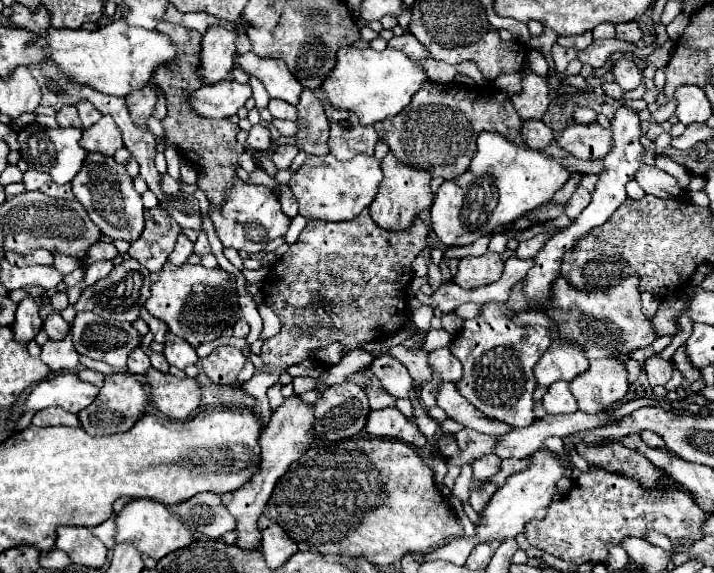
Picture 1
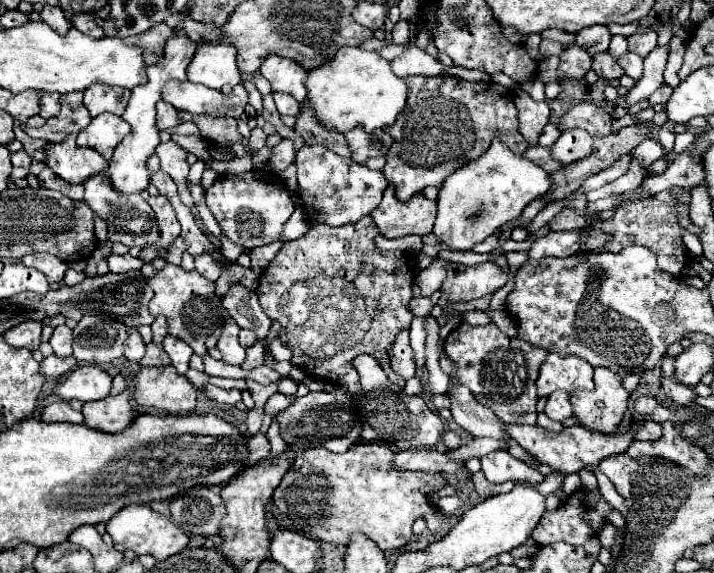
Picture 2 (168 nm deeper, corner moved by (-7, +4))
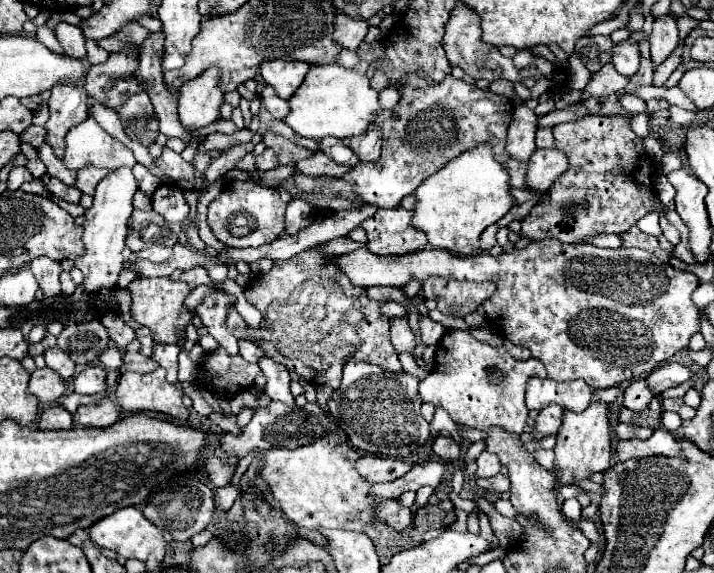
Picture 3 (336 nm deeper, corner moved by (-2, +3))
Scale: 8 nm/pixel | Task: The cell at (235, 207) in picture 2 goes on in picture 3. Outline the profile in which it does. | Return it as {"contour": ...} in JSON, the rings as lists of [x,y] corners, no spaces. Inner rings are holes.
{"contour":[[[227,182],[221,194],[209,204],[209,226],[219,242],[229,248],[263,246],[273,242],[283,232],[285,204],[275,188],[261,186],[257,182]]]}

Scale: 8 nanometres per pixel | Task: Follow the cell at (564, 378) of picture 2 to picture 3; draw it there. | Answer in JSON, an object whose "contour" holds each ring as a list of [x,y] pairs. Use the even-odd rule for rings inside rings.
{"contour":[[[529,380],[525,404],[529,410],[543,410],[549,404],[559,404],[571,412],[583,412],[589,406],[593,390],[583,380],[555,382],[555,380]]]}

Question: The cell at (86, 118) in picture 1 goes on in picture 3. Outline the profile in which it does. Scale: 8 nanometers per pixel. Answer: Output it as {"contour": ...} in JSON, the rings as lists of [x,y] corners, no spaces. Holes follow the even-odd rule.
{"contour":[[[121,48],[109,56],[109,60],[101,66],[91,66],[85,76],[85,90],[91,98],[101,104],[117,110],[127,98],[137,94],[141,88],[137,80],[123,80],[125,74],[133,76],[129,70],[139,68],[139,50],[137,48]]]}

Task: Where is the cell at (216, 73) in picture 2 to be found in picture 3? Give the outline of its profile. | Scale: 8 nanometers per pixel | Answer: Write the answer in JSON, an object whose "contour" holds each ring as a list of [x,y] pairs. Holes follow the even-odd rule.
{"contour":[[[211,68],[209,76],[197,76],[179,88],[179,120],[187,130],[199,130],[219,118],[219,106],[223,102],[223,92],[217,90],[219,72]]]}

